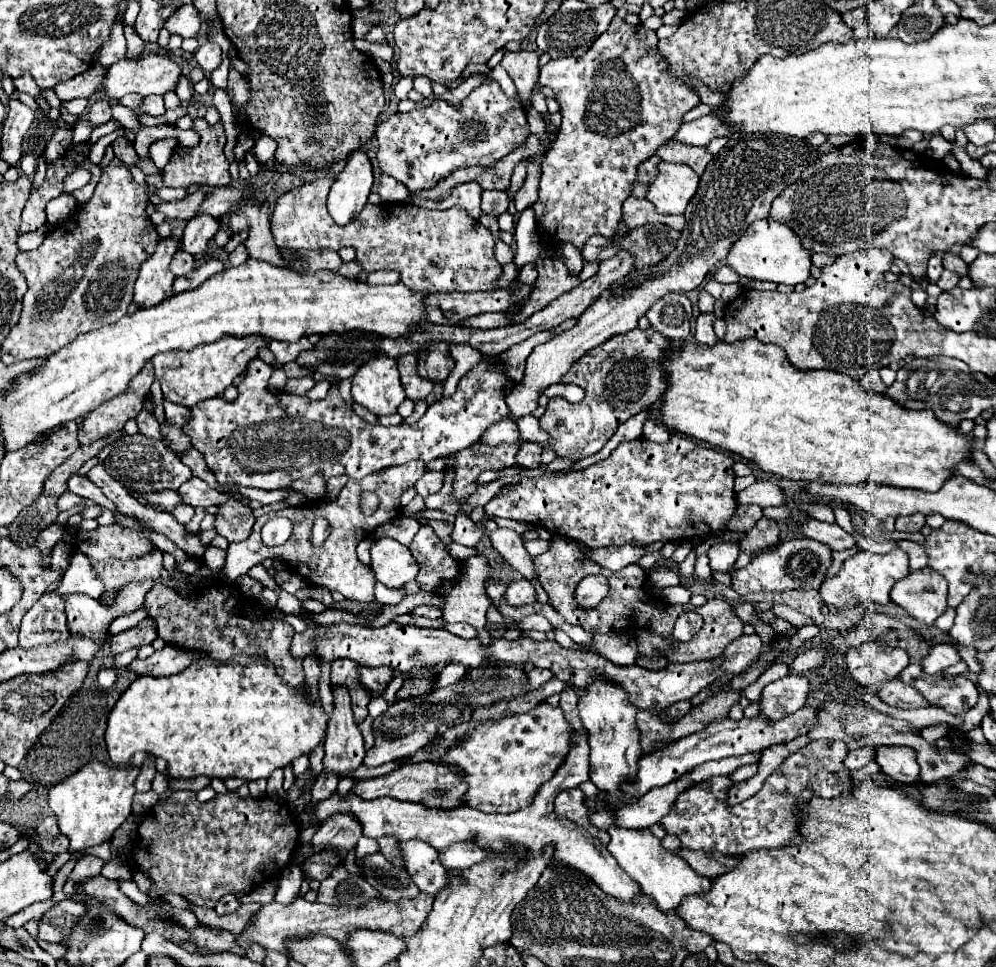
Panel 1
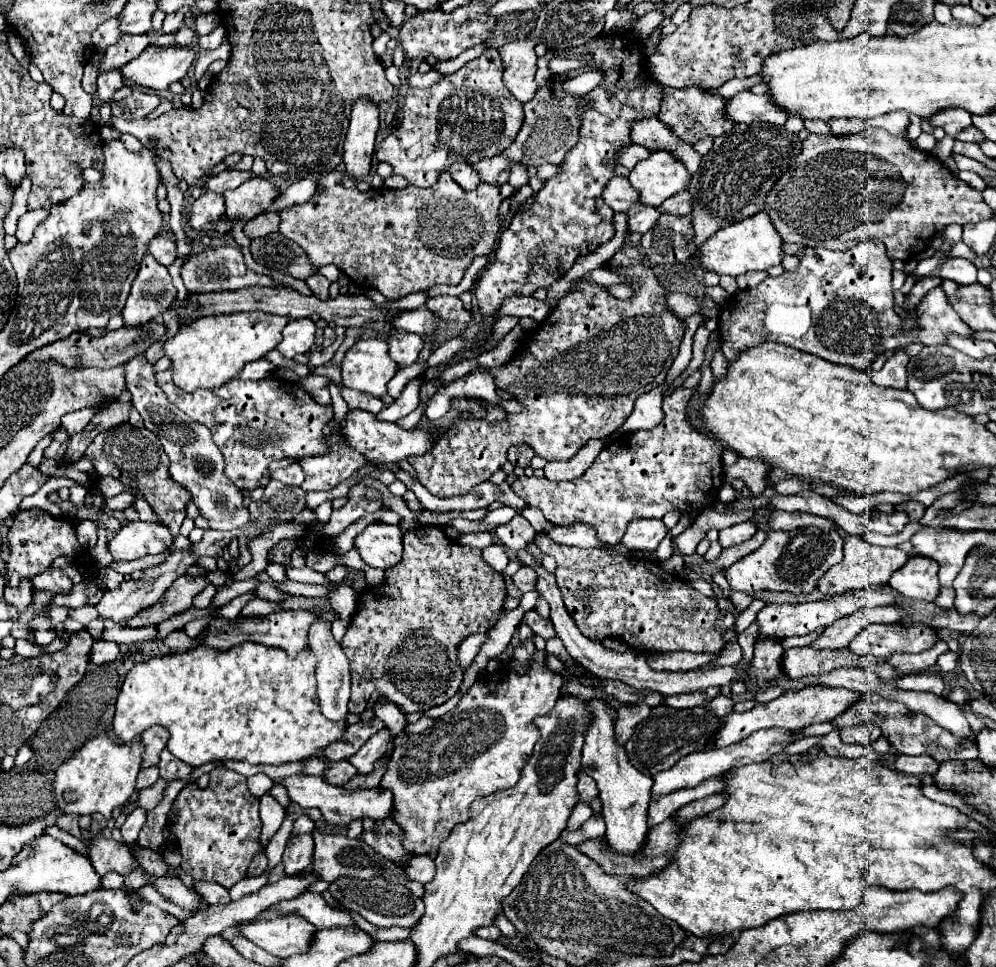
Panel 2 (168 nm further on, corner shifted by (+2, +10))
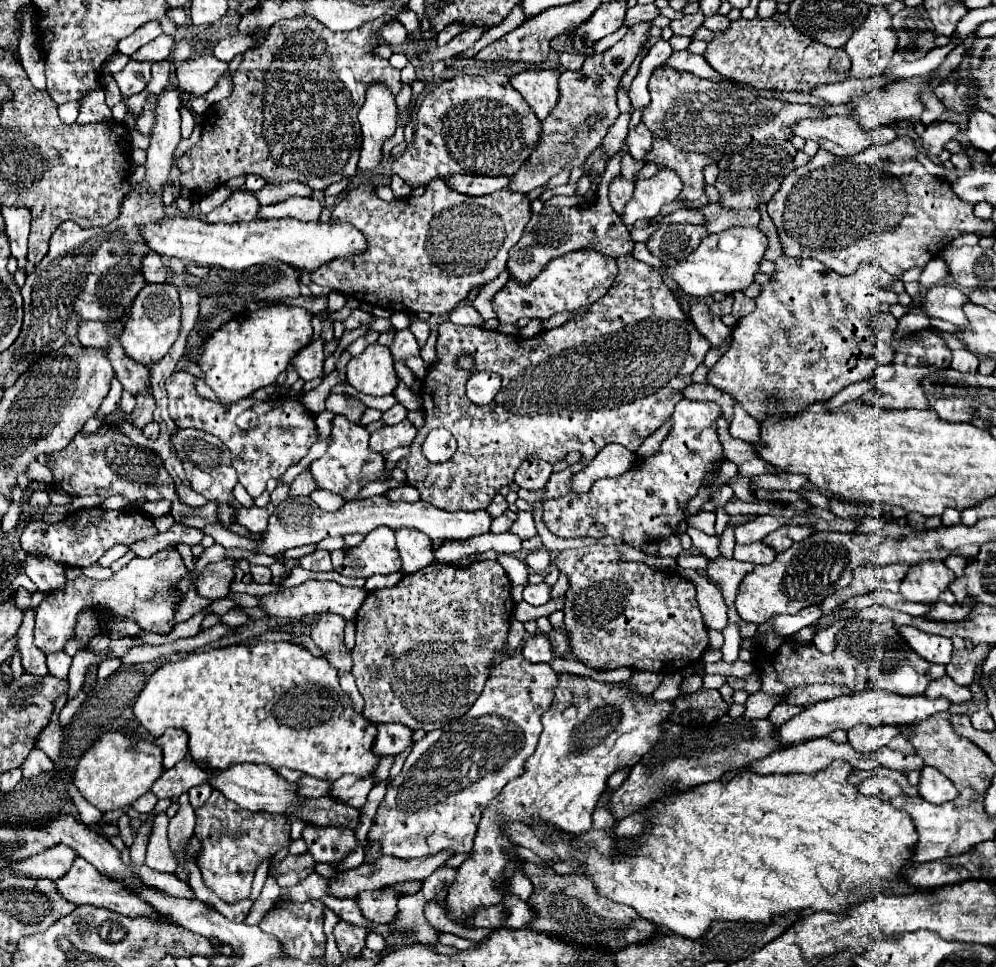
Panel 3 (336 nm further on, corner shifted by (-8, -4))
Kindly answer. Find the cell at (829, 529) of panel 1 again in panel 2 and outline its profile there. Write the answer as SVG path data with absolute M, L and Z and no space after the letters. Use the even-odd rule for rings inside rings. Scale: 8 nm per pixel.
M774 511L768 519L772 529L792 531L792 529L804 529L804 527L820 527L824 531L836 531L836 523L812 513L788 513L788 511Z

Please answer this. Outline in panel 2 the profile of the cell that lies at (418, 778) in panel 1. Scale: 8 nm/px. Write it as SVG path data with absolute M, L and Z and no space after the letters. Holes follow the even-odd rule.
M338 761L338 763L330 763L330 769L324 773L324 779L332 785L344 785L354 775L358 775L358 773L348 761Z

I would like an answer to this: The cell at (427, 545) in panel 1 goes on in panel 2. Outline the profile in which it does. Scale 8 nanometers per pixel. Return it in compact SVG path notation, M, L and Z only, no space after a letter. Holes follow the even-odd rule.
M420 525L412 531L406 531L404 533L404 557L402 561L388 569L386 571L386 581L382 587L366 587L360 595L358 595L358 611L356 615L352 617L350 621L350 627L346 629L346 635L342 639L342 649L350 661L350 671L352 671L352 699L350 699L350 707L352 711L364 711L366 709L366 703L368 699L372 697L372 693L378 689L382 695L386 695L392 703L398 705L398 709L402 713L414 713L414 711L426 711L426 709L432 709L436 705L442 705L444 701L448 701L458 689L460 689L460 683L462 683L462 669L458 665L458 659L456 659L456 647L472 633L484 633L488 631L490 627L494 627L494 621L498 619L500 611L502 611L502 605L504 605L504 599L508 595L508 587L506 587L506 581L502 577L502 573L494 571L488 563L484 563L482 555L480 555L480 549L472 549L472 547L464 547L460 545L458 541L452 541L448 539L440 527L436 525Z

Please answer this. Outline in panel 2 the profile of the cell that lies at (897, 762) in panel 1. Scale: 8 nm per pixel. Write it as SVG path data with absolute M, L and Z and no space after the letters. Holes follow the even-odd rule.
M896 755L894 767L900 773L920 777L920 775L934 775L938 763L928 755Z

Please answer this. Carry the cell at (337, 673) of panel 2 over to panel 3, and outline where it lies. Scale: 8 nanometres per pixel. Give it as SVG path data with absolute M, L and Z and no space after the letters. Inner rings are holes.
M322 613L316 623L314 623L314 629L310 633L312 641L328 653L328 661L332 667L338 669L338 673L346 673L352 669L352 657L350 657L350 651L346 651L344 647L344 625L346 621L342 619L342 615L336 615L336 613Z

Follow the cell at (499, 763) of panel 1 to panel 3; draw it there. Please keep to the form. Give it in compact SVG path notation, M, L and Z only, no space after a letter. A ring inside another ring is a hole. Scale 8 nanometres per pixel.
M520 653L498 663L492 669L486 687L476 699L474 707L466 715L462 715L462 719L454 719L454 723L448 723L444 729L426 733L424 739L414 743L404 769L386 785L386 797L380 803L374 823L368 831L368 841L378 841L384 855L392 855L398 859L428 857L444 849L468 853L482 811L508 781L522 775L524 761L534 753L534 747L542 733L540 717L552 703L556 683L558 677L548 663L530 663Z

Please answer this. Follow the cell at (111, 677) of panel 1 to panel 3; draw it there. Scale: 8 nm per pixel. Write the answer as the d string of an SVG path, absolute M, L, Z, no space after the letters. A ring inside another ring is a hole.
M106 659L106 661L100 663L100 667L98 667L98 679L110 677L118 667L120 667L120 659Z

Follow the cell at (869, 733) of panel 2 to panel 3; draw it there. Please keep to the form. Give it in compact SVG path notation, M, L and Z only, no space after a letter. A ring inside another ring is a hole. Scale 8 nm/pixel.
M886 725L886 727L854 727L854 731L848 731L848 741L856 751L876 751L878 747L884 747L890 743L892 737L896 737L900 731L898 727Z

